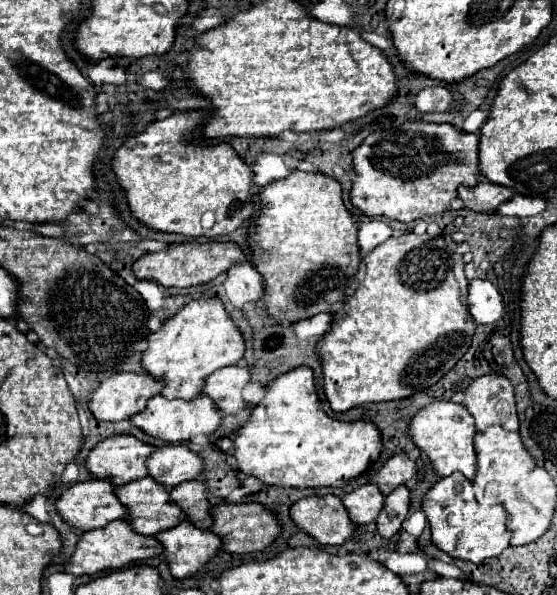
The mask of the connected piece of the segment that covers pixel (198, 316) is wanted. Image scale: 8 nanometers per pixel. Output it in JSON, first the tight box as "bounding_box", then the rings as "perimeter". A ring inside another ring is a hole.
{"bounding_box":[143,299,245,399],"perimeter":[[[199,299],[187,303],[171,319],[163,323],[159,333],[149,335],[149,347],[143,353],[143,367],[155,379],[165,379],[167,385],[161,391],[169,399],[195,399],[203,395],[205,379],[227,365],[237,365],[245,353],[245,341],[233,319],[229,317],[221,299]]]}

